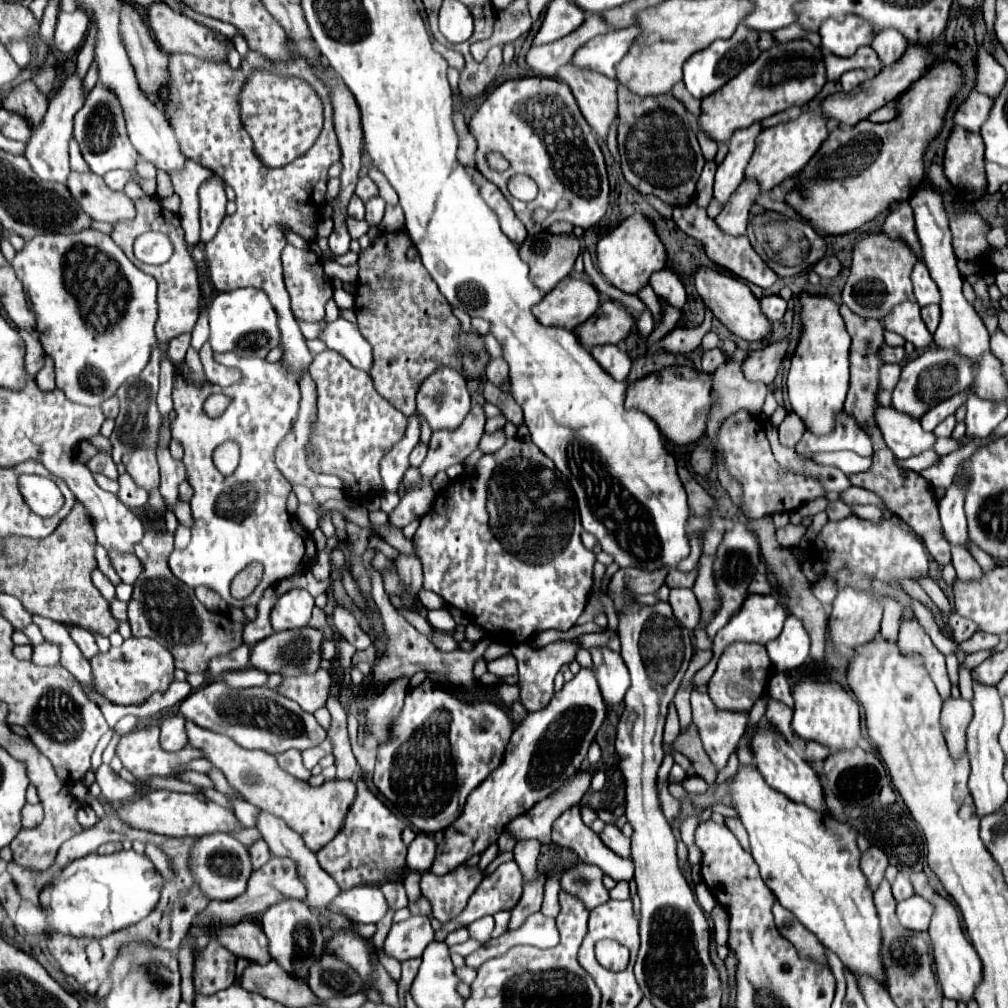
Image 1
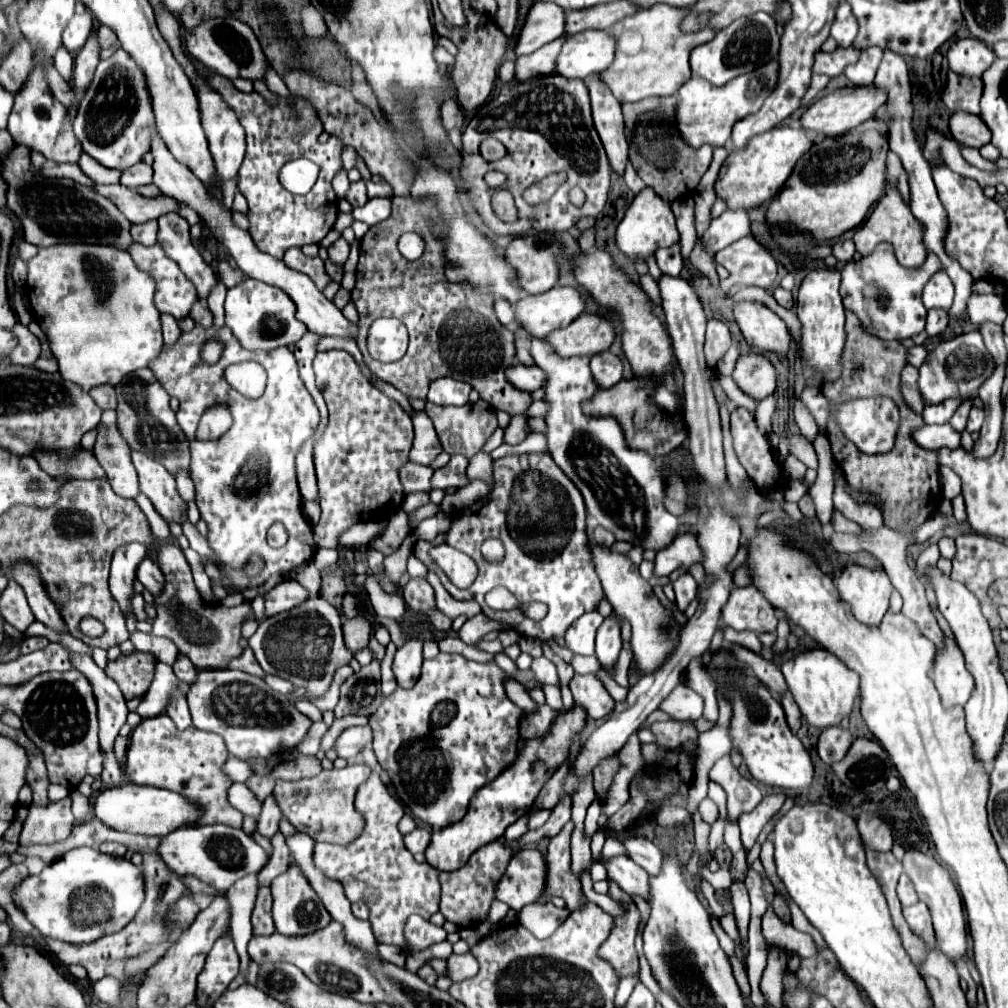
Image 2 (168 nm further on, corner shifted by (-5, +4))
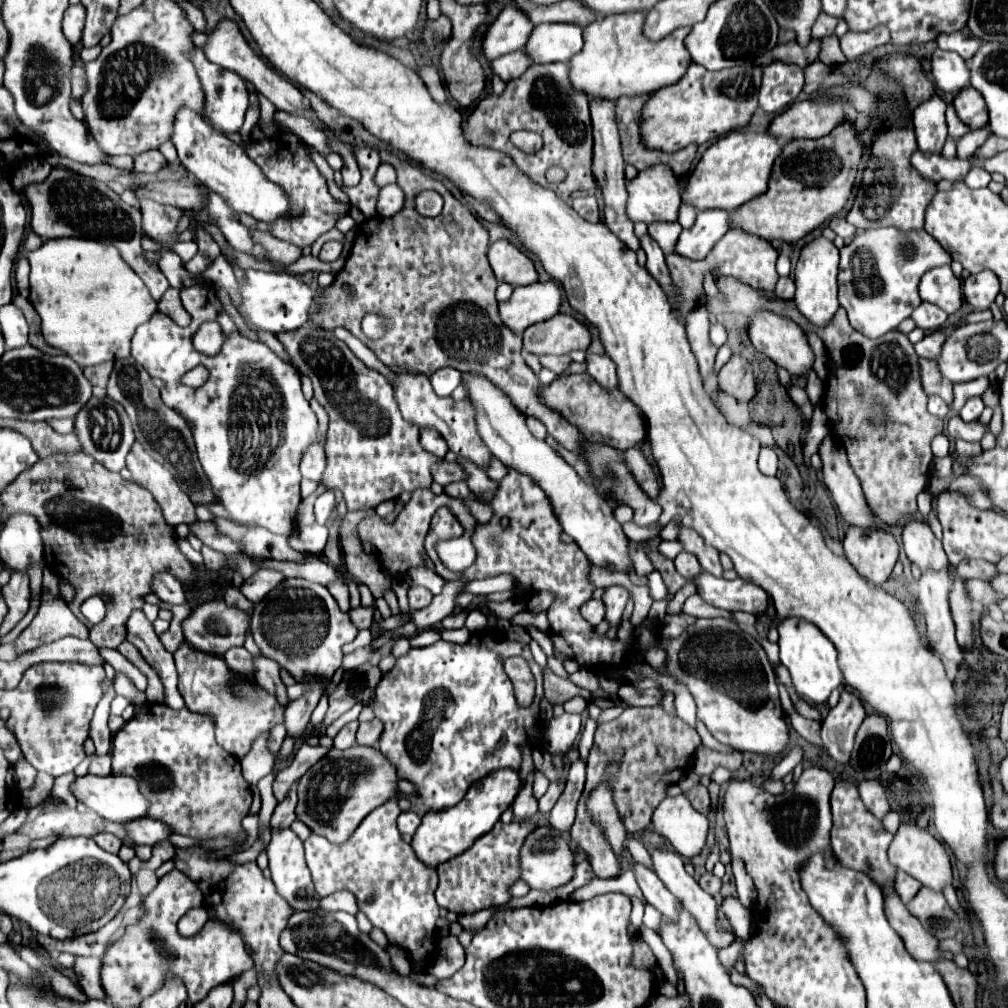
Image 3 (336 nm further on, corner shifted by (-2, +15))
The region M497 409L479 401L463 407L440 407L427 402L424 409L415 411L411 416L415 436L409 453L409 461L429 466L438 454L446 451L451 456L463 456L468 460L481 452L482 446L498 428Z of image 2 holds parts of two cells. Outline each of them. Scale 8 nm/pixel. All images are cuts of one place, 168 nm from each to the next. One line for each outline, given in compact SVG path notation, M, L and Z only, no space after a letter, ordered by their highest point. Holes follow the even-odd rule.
M483 401L473 405L466 404L463 407L440 407L427 402L424 410L433 423L443 451L451 456L463 456L469 460L476 453L481 452L482 446L498 428L497 409Z
M424 409L415 411L411 416L415 436L409 453L409 461L429 466L438 454L443 451L433 423Z

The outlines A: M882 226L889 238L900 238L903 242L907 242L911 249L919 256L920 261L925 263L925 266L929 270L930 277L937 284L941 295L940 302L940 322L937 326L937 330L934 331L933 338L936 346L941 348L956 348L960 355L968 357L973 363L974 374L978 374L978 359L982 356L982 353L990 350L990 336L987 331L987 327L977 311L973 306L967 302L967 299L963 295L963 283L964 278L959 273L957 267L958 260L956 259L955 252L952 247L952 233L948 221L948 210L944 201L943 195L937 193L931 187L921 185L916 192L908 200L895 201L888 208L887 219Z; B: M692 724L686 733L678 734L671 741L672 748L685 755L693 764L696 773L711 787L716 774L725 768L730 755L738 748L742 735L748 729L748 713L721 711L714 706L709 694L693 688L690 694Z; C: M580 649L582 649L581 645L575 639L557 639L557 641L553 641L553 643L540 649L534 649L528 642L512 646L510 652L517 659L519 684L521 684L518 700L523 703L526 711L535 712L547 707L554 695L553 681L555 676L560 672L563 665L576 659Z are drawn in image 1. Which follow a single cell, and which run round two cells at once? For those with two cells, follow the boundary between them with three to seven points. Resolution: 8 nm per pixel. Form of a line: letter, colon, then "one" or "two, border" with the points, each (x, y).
A: two, border (908, 200), (913, 213), (914, 231), (920, 249), (919, 257)
B: two, border (692, 724), (696, 727), (707, 759), (717, 772)
C: one

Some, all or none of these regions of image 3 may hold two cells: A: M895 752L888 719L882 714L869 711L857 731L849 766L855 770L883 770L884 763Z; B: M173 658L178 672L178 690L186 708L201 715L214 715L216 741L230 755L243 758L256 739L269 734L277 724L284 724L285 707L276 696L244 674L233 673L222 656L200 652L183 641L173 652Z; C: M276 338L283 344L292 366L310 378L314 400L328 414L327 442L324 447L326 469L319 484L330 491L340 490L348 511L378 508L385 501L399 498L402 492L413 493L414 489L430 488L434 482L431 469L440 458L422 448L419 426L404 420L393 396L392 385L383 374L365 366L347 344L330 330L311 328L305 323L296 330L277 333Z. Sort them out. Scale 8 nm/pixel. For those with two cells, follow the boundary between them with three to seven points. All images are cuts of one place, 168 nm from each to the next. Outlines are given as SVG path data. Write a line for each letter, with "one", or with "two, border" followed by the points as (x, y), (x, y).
A: one
B: one
C: one

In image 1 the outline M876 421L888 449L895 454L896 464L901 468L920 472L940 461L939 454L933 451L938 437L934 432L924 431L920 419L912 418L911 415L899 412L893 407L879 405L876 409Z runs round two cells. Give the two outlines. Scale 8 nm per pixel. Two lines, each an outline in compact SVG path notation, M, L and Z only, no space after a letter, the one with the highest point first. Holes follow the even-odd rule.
M879 405L876 409L876 421L896 460L908 459L924 451L933 450L938 440L934 432L923 430L920 419L912 418L893 407Z
M933 450L924 451L920 455L915 455L914 457L908 457L908 459L898 459L896 464L901 466L901 468L912 469L912 471L923 471L928 469L940 461L940 456Z

